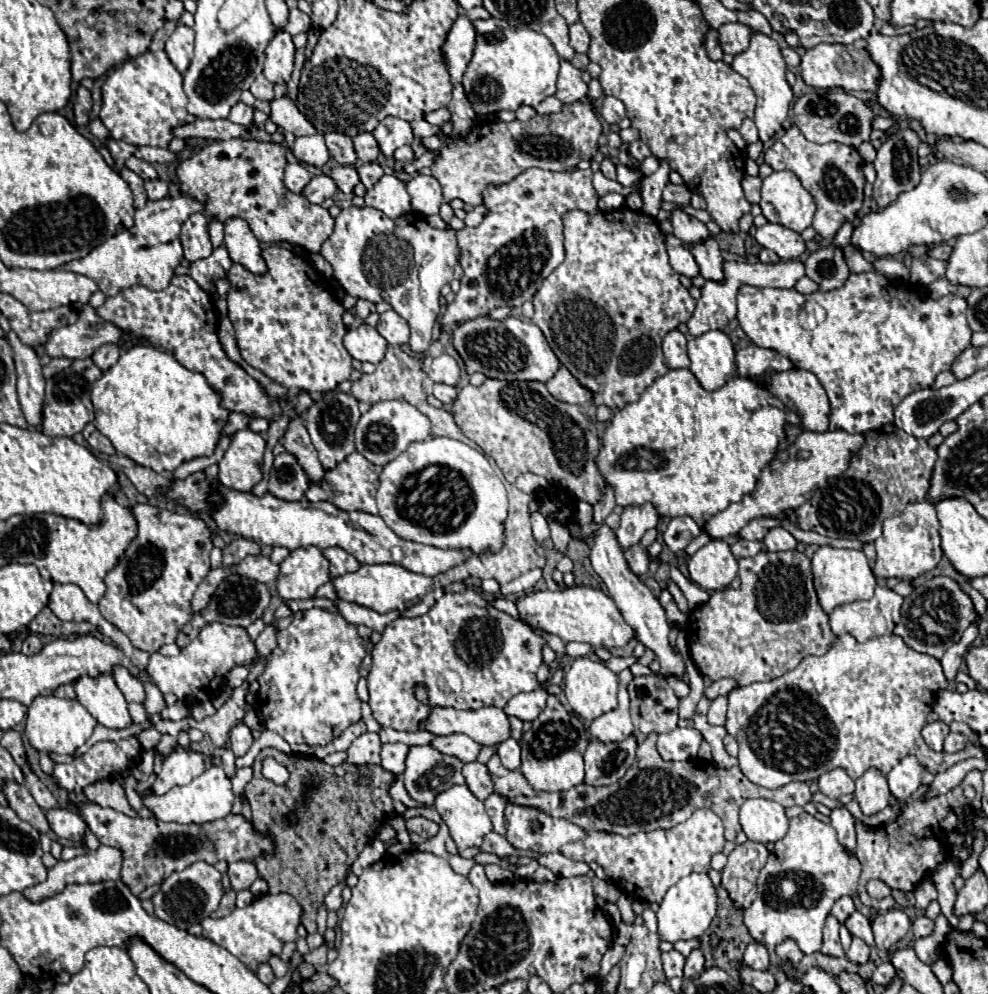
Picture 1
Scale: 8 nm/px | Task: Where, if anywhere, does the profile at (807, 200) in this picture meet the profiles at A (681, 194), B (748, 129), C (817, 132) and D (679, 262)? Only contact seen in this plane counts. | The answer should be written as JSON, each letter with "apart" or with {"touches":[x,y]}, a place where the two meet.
{"A":"apart","B":"apart","C":"apart","D":"apart"}

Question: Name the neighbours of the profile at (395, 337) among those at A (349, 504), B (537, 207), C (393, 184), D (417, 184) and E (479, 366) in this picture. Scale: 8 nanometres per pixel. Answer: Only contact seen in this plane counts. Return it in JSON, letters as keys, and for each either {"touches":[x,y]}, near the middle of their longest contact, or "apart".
{"A":"apart","B":"apart","C":"apart","D":"apart","E":"apart"}

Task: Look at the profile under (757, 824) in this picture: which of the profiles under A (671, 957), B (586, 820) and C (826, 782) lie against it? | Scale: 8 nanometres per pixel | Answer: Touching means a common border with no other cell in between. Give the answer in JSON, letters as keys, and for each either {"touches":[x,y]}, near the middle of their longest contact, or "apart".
{"A":"apart","B":{"touches":[756,797]},"C":"apart"}

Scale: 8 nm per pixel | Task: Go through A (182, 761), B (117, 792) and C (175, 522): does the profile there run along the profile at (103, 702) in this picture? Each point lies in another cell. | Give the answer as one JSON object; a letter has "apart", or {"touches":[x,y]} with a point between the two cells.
{"A":"apart","B":"apart","C":"apart"}

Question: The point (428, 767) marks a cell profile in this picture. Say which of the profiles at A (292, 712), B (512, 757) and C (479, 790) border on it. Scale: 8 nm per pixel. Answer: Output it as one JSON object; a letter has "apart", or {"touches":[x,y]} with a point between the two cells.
{"A":"apart","B":"apart","C":{"touches":[463,773]}}

